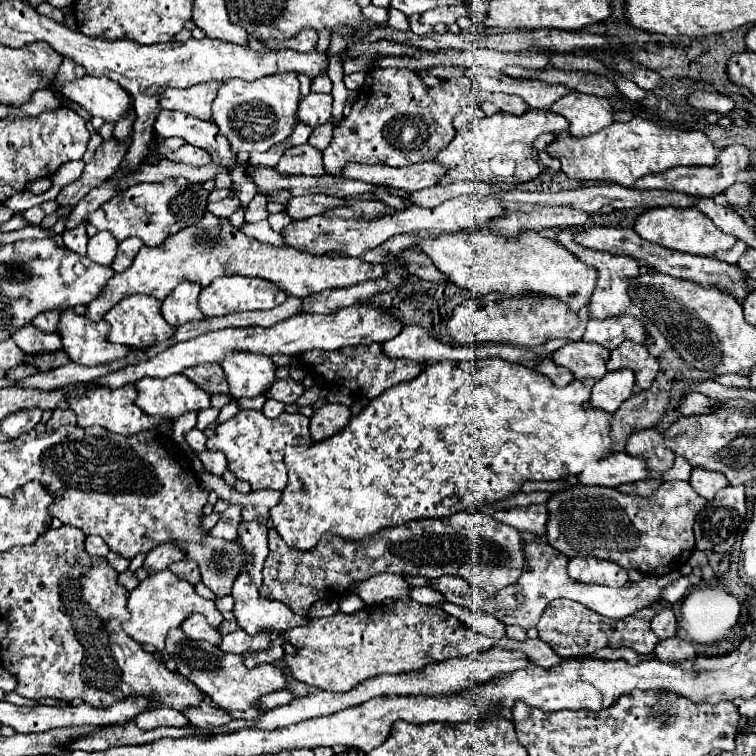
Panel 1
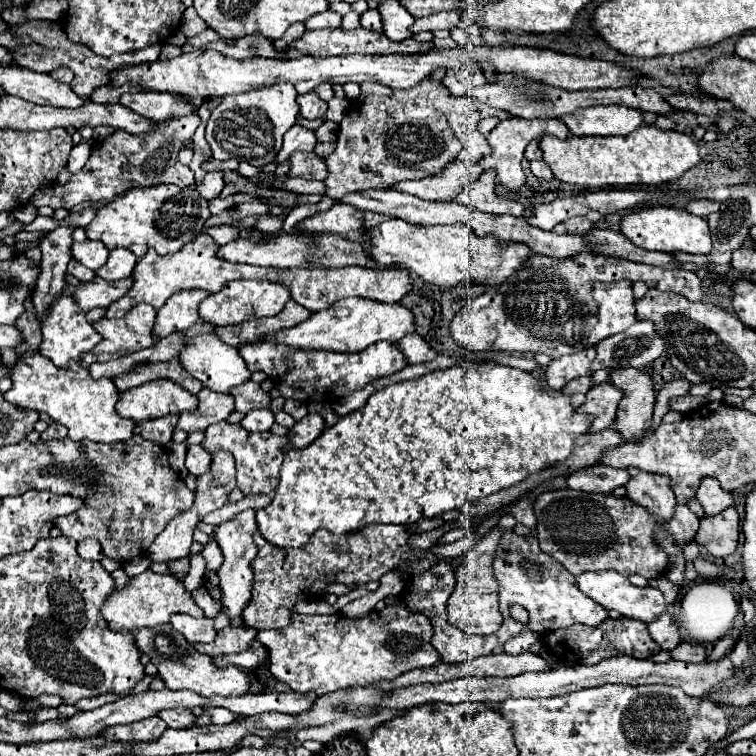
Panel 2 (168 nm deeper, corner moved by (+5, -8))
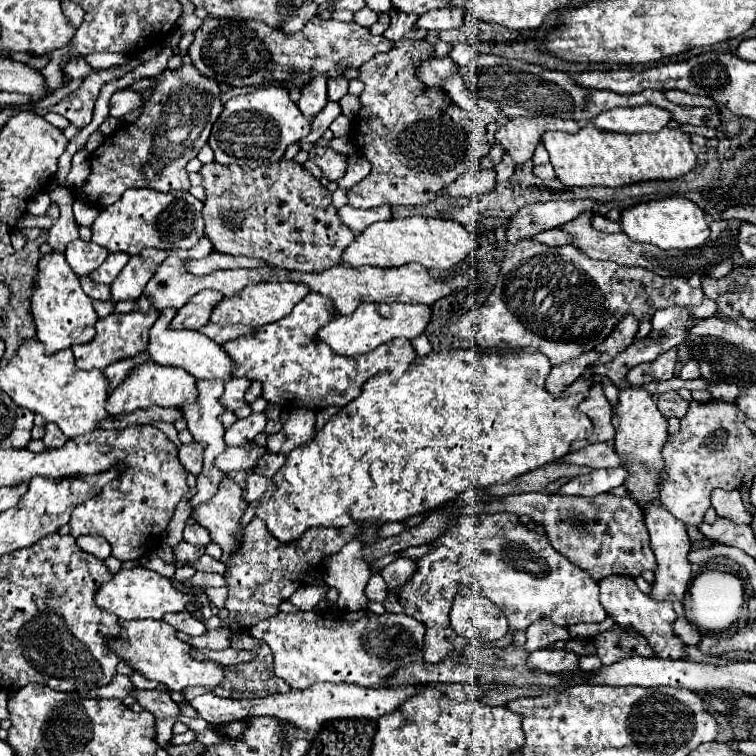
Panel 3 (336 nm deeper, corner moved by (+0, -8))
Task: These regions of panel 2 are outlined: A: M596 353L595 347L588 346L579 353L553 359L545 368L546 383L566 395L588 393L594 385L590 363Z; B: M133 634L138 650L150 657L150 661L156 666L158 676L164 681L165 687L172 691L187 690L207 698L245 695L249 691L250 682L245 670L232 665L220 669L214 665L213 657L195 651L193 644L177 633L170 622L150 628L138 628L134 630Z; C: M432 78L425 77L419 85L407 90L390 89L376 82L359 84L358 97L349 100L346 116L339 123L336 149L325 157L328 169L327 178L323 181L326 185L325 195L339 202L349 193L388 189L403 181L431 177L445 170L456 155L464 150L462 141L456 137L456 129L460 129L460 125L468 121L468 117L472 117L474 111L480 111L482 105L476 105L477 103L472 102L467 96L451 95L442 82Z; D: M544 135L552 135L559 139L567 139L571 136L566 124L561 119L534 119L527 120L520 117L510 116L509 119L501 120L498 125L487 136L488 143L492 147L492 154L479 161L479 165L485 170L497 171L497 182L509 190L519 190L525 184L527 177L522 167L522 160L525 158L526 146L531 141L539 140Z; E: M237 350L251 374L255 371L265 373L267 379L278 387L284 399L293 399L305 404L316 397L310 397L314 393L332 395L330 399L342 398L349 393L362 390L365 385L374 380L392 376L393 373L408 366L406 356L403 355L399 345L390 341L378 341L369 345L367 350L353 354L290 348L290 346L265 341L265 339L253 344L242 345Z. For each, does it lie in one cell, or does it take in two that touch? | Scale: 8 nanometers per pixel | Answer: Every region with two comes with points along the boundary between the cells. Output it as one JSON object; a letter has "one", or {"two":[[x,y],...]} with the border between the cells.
{"A":{"two":[[590,372],[570,380],[560,389]]},"B":"one","C":"one","D":"one","E":"one"}

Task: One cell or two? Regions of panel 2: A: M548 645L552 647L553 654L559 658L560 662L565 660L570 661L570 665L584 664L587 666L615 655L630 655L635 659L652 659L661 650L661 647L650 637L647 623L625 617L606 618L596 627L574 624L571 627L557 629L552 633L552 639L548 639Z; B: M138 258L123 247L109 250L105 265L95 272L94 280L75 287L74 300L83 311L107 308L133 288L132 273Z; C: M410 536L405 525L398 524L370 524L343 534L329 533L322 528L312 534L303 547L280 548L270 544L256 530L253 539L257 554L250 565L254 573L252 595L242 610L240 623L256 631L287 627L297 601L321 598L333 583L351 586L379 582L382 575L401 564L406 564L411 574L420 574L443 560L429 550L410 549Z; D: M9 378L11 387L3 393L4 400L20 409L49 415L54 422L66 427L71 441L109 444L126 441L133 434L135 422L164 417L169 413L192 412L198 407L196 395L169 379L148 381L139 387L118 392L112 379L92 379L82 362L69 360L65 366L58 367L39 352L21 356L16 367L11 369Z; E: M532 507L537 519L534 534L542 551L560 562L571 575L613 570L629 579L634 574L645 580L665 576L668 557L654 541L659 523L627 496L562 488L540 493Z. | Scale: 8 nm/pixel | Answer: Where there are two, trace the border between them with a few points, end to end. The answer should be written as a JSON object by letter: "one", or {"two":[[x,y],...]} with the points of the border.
{"A":"one","B":{"two":[[95,276],[97,275],[111,281],[131,276]]},"C":"one","D":{"two":[[119,392],[114,406],[115,411],[123,418],[135,421]]},"E":"one"}

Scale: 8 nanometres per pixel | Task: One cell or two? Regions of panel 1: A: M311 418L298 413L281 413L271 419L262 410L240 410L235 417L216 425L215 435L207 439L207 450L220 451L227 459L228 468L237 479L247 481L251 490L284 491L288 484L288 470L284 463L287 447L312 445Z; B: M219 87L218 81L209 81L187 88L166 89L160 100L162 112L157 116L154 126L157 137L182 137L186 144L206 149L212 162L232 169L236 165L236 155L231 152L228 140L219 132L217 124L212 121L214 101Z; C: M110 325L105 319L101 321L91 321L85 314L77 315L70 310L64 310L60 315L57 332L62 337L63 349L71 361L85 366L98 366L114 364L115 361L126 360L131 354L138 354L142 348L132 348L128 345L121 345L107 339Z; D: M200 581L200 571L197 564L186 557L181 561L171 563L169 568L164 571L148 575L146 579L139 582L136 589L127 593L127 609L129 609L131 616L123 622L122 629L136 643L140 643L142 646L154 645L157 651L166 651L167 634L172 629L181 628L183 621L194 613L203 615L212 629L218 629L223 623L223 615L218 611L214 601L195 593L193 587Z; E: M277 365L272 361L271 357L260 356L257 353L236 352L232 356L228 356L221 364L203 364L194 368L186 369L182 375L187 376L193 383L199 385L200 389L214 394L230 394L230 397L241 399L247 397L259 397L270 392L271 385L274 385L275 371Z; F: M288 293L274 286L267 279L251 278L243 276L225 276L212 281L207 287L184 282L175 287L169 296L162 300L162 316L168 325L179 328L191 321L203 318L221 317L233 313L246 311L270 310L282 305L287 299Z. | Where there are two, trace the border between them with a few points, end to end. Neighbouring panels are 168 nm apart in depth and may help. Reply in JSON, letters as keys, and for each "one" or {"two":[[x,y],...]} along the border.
{"A":"one","B":{"two":[[162,110],[182,110],[204,120],[211,120]]},"C":"one","D":{"two":[[168,569],[188,580],[193,585]]},"E":{"two":[[220,364],[225,373],[229,393]]},"F":{"two":[[202,288],[197,295],[197,305],[204,317]]}}

